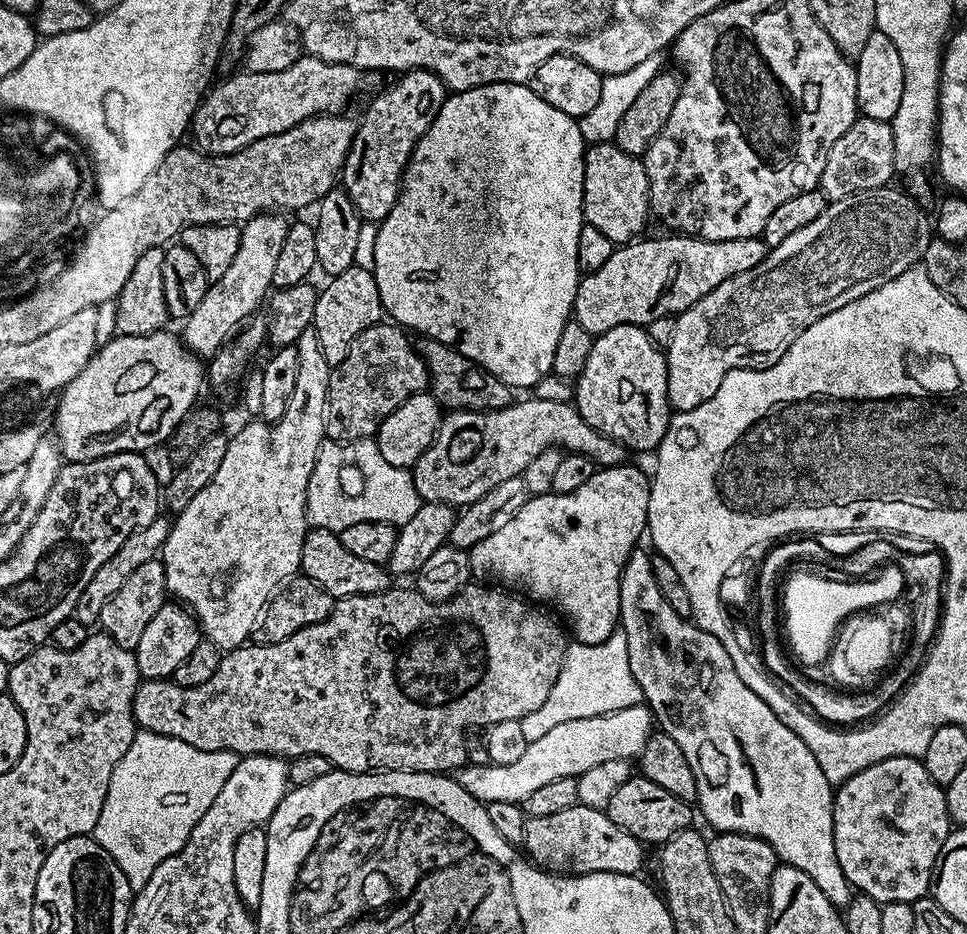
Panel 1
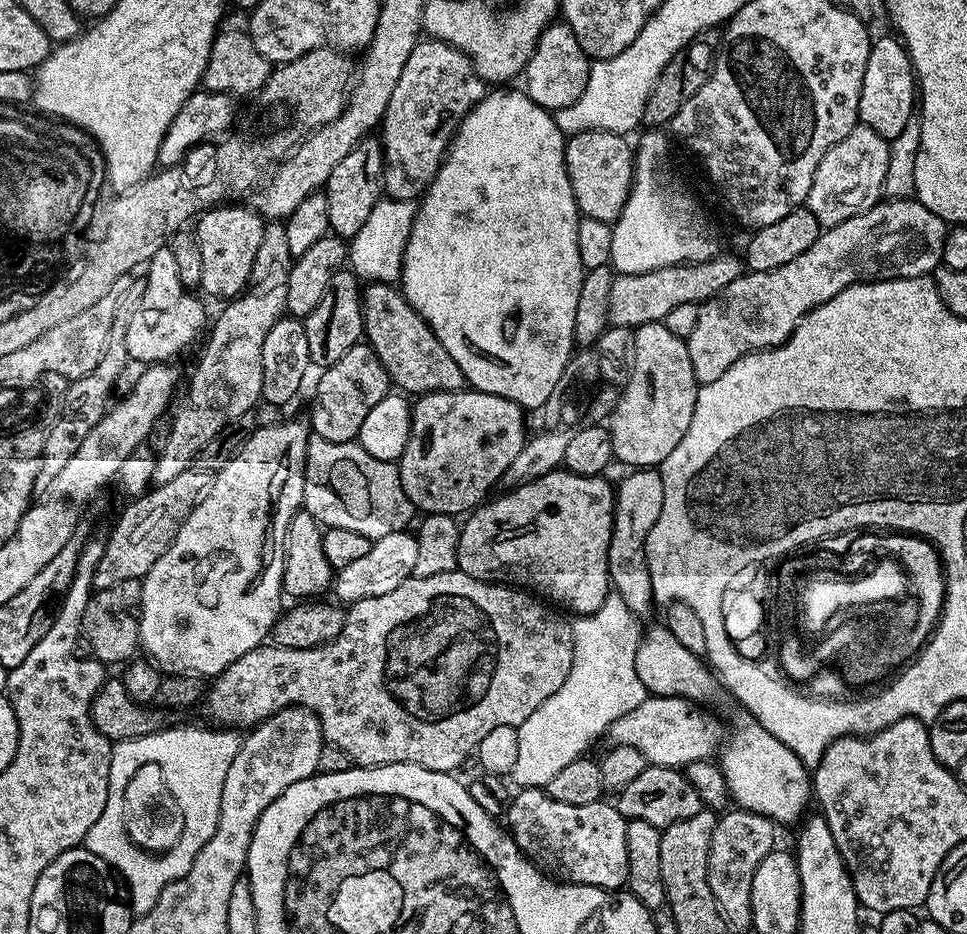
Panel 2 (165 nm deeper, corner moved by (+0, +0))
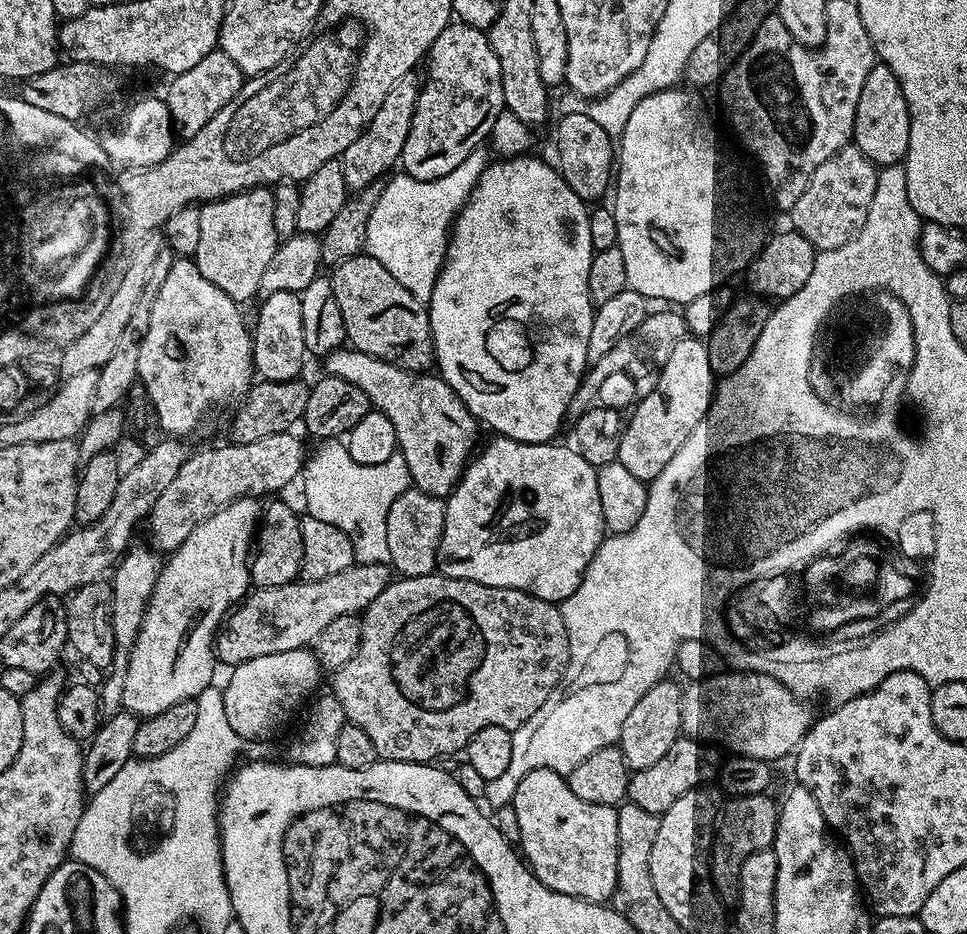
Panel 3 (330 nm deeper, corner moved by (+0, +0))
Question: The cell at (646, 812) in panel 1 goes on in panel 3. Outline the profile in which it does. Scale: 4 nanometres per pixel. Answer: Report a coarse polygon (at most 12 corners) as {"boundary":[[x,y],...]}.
{"boundary":[[678,738],[628,777],[627,799],[663,816],[717,775],[719,751]]}

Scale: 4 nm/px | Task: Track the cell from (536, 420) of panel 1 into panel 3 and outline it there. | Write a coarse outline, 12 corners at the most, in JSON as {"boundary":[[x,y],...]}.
{"boundary":[[351,346],[323,371],[394,422],[409,481],[441,498],[482,428],[443,376]]}

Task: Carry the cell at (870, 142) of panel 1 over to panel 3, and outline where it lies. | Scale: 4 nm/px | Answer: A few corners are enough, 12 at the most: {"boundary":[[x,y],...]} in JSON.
{"boundary":[[855,146],[814,170],[791,227],[819,251],[866,222],[877,165]]}

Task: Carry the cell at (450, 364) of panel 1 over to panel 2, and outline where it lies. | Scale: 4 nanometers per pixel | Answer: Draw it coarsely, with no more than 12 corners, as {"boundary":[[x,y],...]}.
{"boundary":[[369,283],[363,339],[401,393],[458,392],[462,366],[396,284]]}

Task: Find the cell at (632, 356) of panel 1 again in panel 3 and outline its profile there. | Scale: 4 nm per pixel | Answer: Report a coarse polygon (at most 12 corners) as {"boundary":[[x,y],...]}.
{"boundary":[[703,339],[678,342],[616,455],[651,482],[714,399]]}

